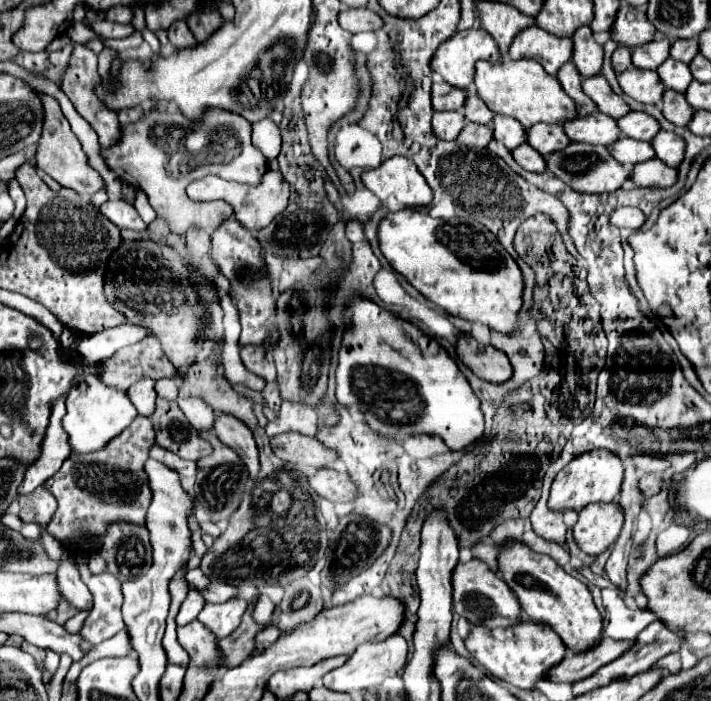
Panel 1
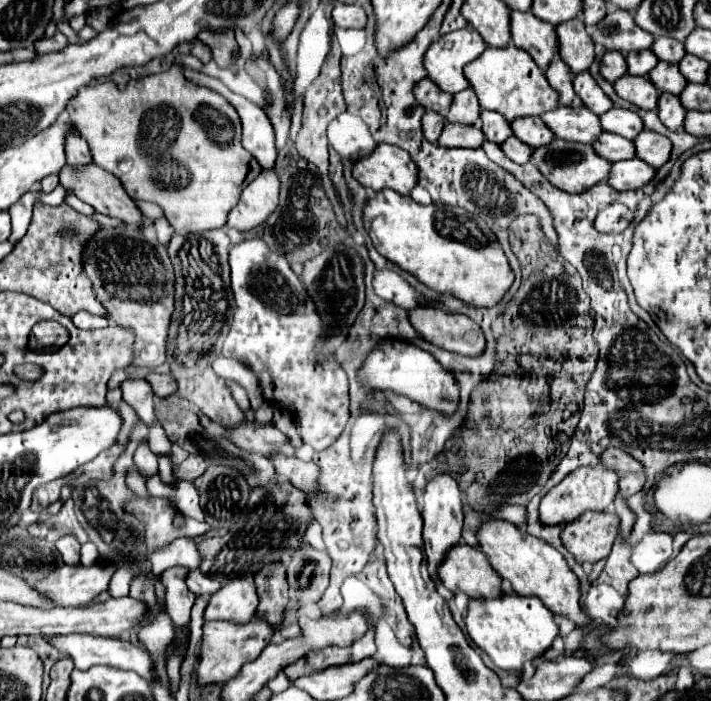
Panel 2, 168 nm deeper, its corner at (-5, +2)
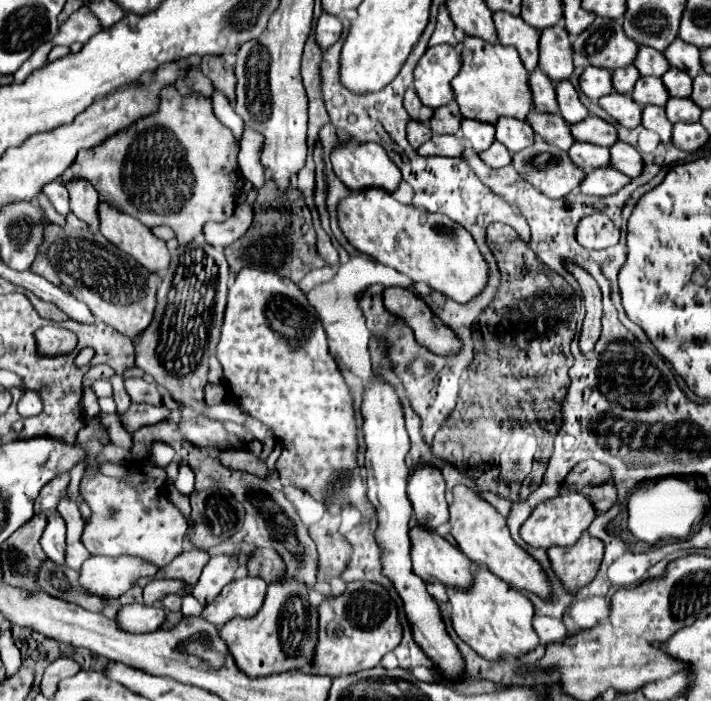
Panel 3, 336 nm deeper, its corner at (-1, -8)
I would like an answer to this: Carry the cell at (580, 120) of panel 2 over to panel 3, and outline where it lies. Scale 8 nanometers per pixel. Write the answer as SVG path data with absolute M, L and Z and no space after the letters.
M530 113L528 119L530 127L538 137L542 137L546 143L552 143L560 147L562 151L568 151L574 145L570 125L564 123L562 115L552 115L552 113Z

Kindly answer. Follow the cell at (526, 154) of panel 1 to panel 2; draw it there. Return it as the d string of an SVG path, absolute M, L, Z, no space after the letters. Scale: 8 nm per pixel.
M508 137L504 143L500 143L500 149L502 153L512 159L514 163L526 163L530 159L530 153L532 149L528 145L524 145L520 139L516 137Z

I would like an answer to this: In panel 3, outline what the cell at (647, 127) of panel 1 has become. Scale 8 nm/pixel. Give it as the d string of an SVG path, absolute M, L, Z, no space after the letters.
M590 115L584 121L574 123L570 129L576 141L588 141L588 143L602 145L602 147L612 147L612 143L618 141L616 127L600 117Z

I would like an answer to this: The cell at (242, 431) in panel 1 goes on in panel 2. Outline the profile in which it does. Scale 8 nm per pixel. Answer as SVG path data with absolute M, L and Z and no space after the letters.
M222 229L198 235L174 235L168 247L174 267L176 309L166 337L166 361L178 383L178 395L192 401L204 415L220 425L238 425L244 421L242 409L232 399L224 379L212 371L212 361L220 355L224 337L232 323L230 289L230 239Z

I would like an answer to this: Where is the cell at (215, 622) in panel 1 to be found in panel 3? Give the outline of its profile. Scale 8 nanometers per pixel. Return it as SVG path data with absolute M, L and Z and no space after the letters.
M242 577L230 581L214 599L214 603L204 607L202 617L208 623L216 623L218 629L234 617L250 619L262 607L266 587L268 585L260 577Z

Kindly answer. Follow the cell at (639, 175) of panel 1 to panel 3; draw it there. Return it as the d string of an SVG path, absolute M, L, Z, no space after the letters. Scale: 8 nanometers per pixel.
M600 167L596 171L590 171L586 179L580 185L580 191L584 195L598 195L598 197L608 197L618 193L622 187L626 187L632 179L620 175L614 167Z

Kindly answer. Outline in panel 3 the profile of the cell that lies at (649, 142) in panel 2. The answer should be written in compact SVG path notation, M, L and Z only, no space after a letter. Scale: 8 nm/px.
M618 141L616 145L612 145L610 155L612 155L612 165L620 173L624 173L628 177L642 175L644 163L642 163L642 157L640 157L640 153L638 153L638 149L634 145L628 145L624 141Z

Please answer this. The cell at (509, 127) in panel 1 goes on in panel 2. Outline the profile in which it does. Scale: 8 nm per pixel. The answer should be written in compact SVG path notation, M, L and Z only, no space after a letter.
M482 111L480 121L482 121L482 133L488 141L500 143L512 135L508 121L504 121L504 117L500 117L500 113L496 111Z

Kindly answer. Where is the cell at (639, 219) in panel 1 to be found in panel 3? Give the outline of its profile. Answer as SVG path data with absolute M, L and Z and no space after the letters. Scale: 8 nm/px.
M592 213L578 223L576 239L586 249L606 249L618 243L620 229L604 213Z

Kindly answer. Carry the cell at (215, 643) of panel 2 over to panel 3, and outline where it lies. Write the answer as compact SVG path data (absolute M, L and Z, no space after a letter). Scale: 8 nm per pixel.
M286 577L284 581L274 581L268 585L266 601L262 609L256 613L256 617L236 617L228 621L220 629L220 639L228 643L228 651L232 651L232 657L236 659L240 671L252 675L252 679L260 679L264 675L282 673L288 669L310 671L316 633L318 613L316 607L312 607L308 601L306 585Z

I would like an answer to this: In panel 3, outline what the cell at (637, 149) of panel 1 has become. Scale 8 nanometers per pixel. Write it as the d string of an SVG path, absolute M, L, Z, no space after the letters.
M574 143L568 151L570 159L584 171L608 167L608 147L596 147L592 143Z

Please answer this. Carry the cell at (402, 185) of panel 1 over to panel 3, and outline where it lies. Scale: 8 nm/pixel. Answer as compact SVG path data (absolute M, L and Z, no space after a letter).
M378 143L338 145L332 151L332 167L338 179L352 191L360 187L384 187L394 193L402 181L400 169Z

